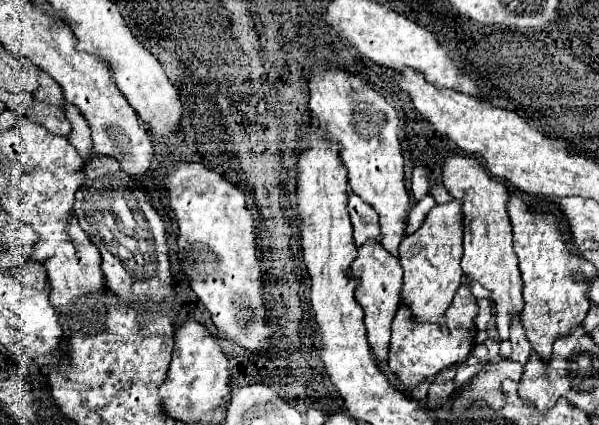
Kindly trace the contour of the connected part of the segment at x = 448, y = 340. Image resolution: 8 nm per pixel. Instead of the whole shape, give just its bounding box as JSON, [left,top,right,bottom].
[388,284,478,388]

